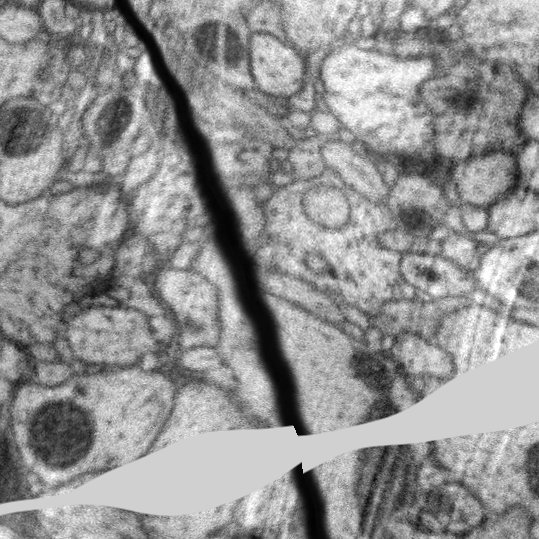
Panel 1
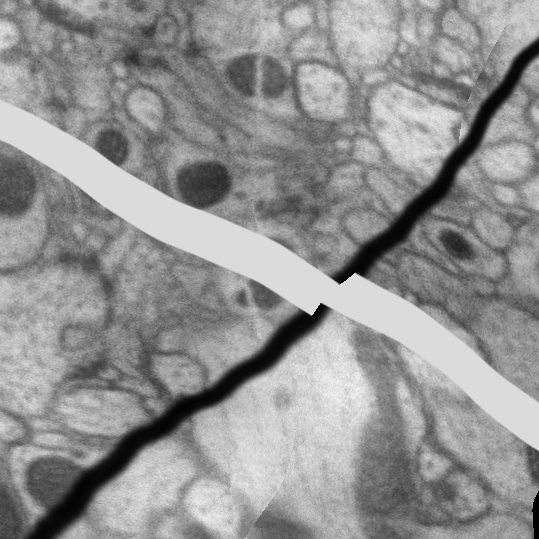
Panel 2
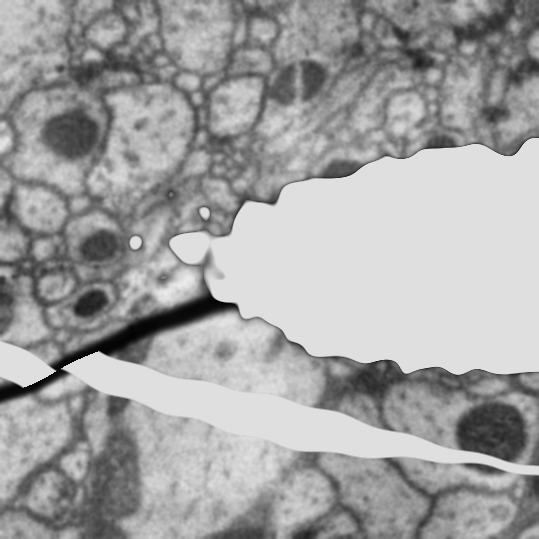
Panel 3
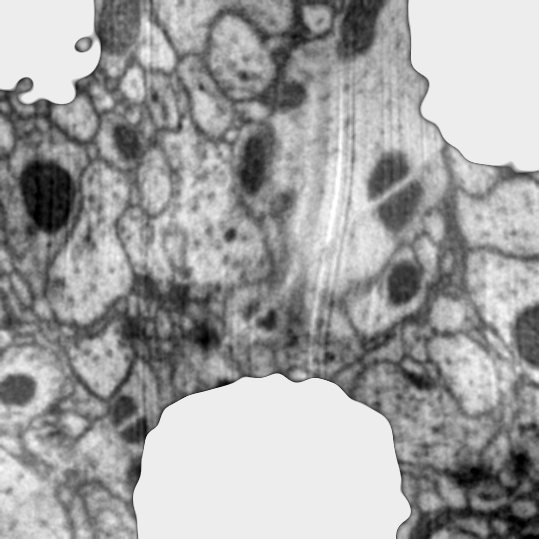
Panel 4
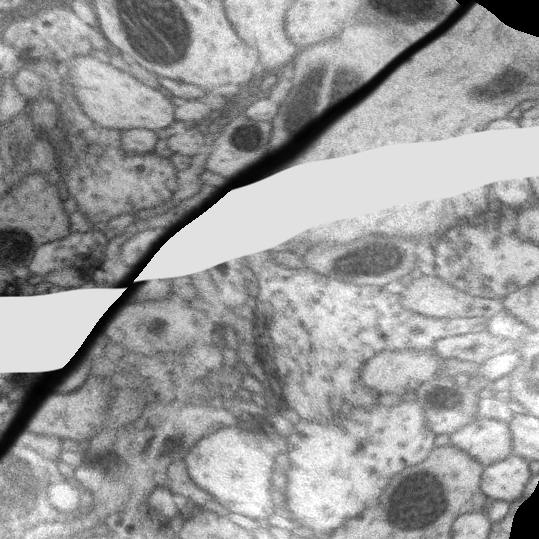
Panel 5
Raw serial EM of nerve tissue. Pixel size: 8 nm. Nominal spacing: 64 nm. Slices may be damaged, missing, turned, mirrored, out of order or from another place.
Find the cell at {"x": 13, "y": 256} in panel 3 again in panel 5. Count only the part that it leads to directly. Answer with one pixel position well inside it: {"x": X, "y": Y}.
{"x": 537, "y": 439}

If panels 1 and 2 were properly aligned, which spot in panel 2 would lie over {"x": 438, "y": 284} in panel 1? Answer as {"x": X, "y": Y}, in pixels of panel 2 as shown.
{"x": 465, "y": 256}

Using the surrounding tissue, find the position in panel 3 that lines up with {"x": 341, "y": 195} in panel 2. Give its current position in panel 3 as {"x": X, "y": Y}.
{"x": 218, "y": 207}

